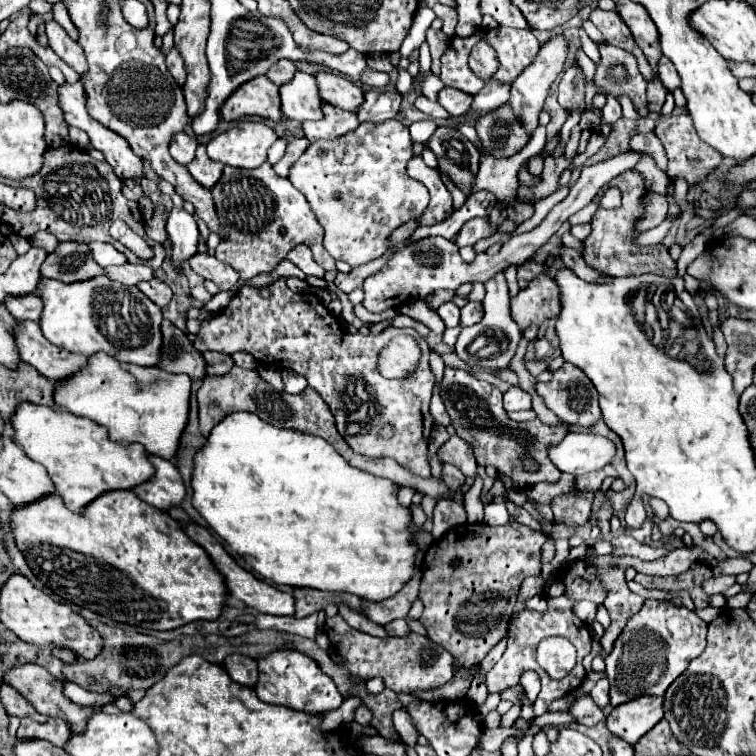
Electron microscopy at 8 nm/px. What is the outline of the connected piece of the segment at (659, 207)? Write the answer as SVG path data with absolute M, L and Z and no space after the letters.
M648 192L642 202L644 202L644 214L636 224L636 232L646 232L656 228L666 218L666 210L668 210L666 198L654 192Z

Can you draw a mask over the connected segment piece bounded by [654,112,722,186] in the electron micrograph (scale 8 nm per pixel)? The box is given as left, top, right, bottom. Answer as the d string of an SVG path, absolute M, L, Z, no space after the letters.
M676 112L672 116L662 116L654 128L654 134L662 140L664 148L666 148L666 154L668 154L668 176L670 178L678 178L678 176L684 176L690 186L694 186L698 180L702 180L710 170L714 170L720 162L722 162L722 156L716 154L716 150L712 150L706 142L700 142L696 130L694 130L694 124L692 124L692 118L690 114L678 114Z

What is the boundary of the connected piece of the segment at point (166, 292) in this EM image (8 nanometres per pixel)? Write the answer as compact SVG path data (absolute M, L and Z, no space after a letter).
M152 278L150 282L140 282L138 288L140 288L140 292L144 292L154 304L158 304L160 308L166 306L166 304L170 302L170 298L172 298L170 286L168 286L166 282L158 280L158 278Z

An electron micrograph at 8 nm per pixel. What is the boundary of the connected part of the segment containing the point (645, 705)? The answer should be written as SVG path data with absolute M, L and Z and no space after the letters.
M640 696L624 702L610 712L606 726L612 734L620 734L620 738L626 742L636 744L650 728L662 720L662 702L664 698L660 696Z

